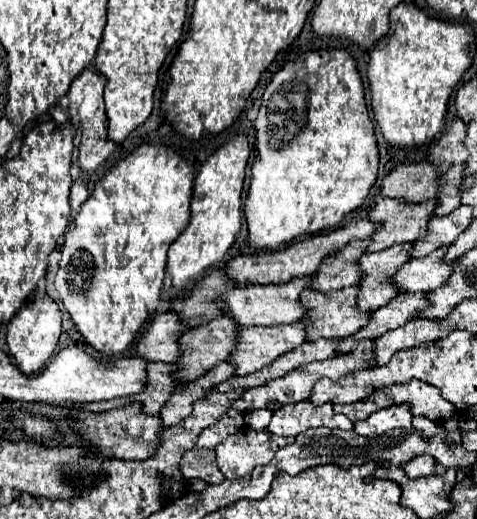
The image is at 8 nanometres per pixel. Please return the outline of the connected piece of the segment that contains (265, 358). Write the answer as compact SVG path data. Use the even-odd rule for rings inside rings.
M305 321L293 325L245 327L239 331L237 347L231 353L231 363L237 367L235 375L249 375L271 365L281 353L295 349L307 341Z

